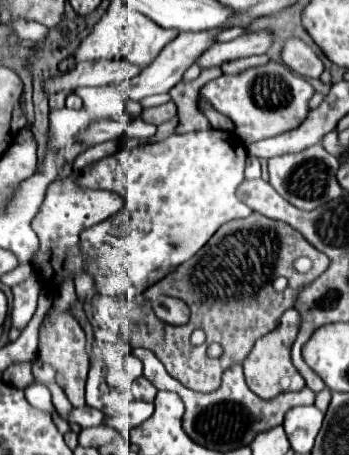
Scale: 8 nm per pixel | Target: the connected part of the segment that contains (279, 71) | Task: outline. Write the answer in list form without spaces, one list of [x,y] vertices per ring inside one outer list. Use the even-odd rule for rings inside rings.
[[[273,61],[255,69],[247,69],[239,75],[221,75],[201,89],[201,95],[207,97],[219,113],[227,115],[235,123],[235,133],[245,145],[299,127],[309,115],[309,99],[313,93],[315,89],[309,81],[293,73],[283,63]]]

